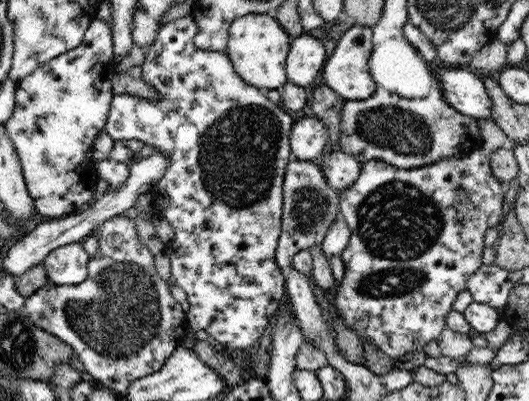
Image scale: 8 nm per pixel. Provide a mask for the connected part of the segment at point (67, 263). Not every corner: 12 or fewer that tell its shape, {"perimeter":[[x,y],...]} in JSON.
{"perimeter":[[83,242],[53,249],[41,265],[49,285],[87,279]]}

